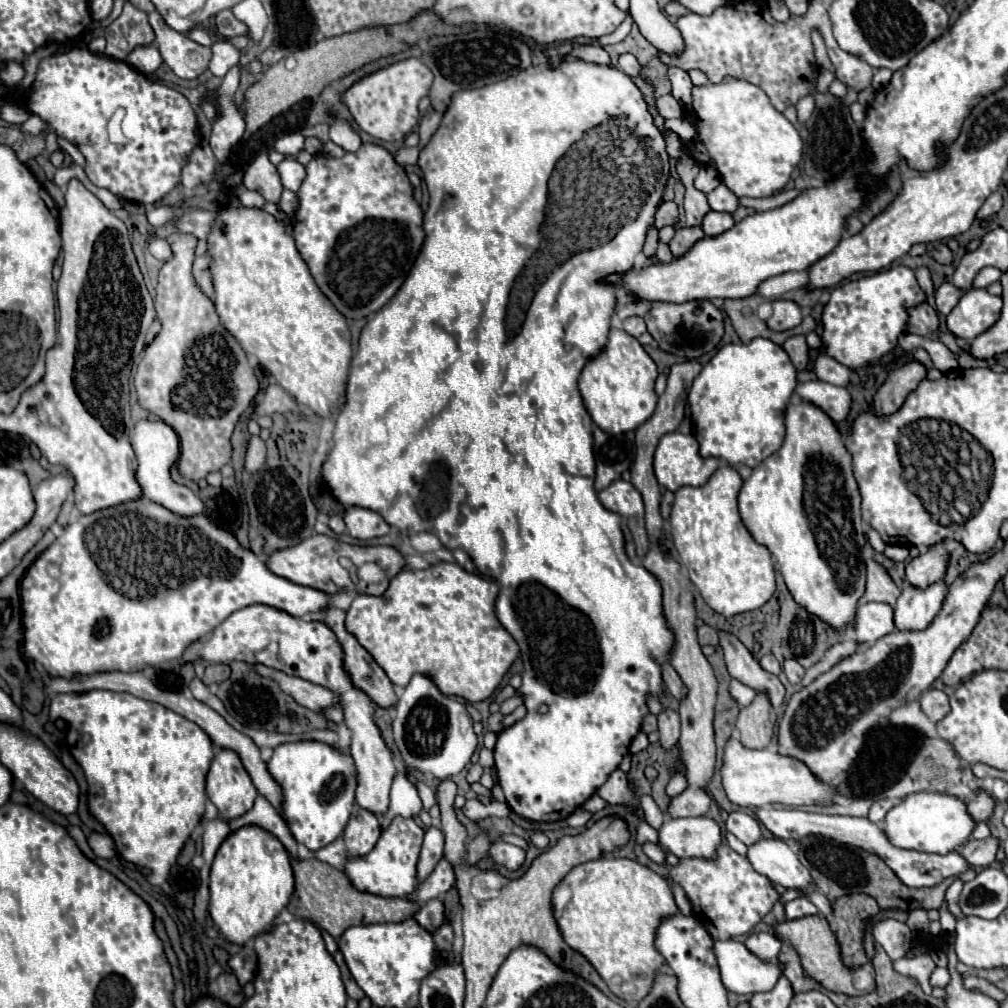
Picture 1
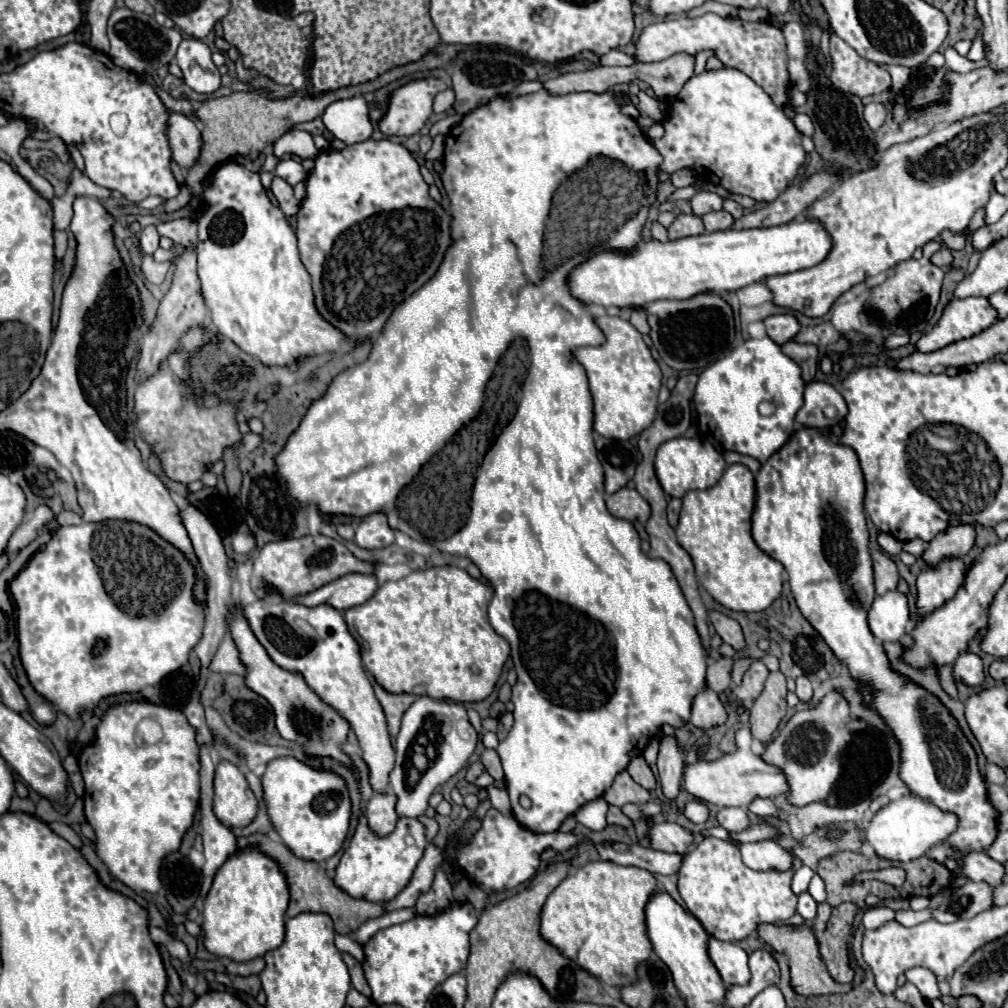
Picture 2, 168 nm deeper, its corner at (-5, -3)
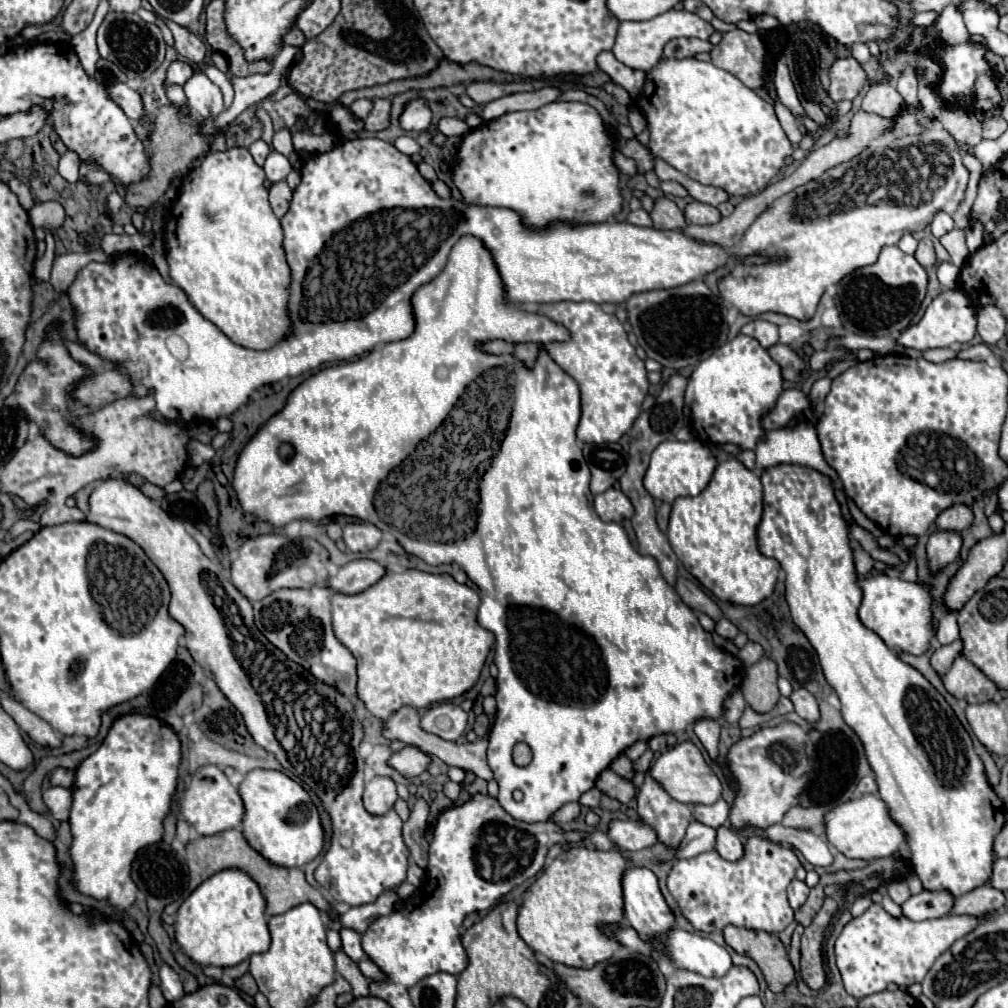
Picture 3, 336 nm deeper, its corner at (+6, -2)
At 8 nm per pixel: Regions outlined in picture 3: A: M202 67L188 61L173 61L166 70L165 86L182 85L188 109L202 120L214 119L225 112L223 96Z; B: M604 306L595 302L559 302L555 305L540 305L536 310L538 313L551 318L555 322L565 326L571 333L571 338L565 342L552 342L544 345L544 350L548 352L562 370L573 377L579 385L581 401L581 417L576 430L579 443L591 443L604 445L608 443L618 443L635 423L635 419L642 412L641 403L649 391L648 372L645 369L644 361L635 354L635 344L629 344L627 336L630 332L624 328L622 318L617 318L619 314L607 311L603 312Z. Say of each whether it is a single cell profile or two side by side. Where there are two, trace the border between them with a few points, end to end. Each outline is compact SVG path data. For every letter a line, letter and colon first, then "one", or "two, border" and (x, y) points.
A: two, border (192, 63), (194, 71), (183, 85)
B: one

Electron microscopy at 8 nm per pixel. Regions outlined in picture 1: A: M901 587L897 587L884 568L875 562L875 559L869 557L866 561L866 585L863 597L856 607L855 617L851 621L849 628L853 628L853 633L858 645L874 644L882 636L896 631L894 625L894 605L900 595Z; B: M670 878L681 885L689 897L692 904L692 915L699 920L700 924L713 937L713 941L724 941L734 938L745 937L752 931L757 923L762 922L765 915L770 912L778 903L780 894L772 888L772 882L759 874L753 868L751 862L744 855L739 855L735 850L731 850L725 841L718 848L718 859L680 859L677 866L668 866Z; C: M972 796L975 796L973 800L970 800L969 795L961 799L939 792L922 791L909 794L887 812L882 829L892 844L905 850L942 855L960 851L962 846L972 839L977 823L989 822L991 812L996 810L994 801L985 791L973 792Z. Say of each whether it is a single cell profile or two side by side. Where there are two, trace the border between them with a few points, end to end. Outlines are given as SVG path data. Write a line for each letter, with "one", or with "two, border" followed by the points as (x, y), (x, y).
A: two, border (861, 602), (876, 600), (888, 603), (893, 607)
B: one
C: two, border (963, 799), (967, 810), (978, 822)

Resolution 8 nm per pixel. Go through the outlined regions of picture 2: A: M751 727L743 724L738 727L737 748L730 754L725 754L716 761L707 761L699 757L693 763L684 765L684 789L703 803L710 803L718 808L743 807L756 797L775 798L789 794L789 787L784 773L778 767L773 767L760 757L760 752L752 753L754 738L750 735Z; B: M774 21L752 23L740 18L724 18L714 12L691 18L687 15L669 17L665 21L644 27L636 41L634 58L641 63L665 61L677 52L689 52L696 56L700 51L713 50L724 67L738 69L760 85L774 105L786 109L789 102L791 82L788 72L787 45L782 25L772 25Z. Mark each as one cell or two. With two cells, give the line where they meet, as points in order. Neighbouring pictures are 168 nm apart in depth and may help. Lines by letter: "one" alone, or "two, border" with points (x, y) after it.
A: one
B: one

